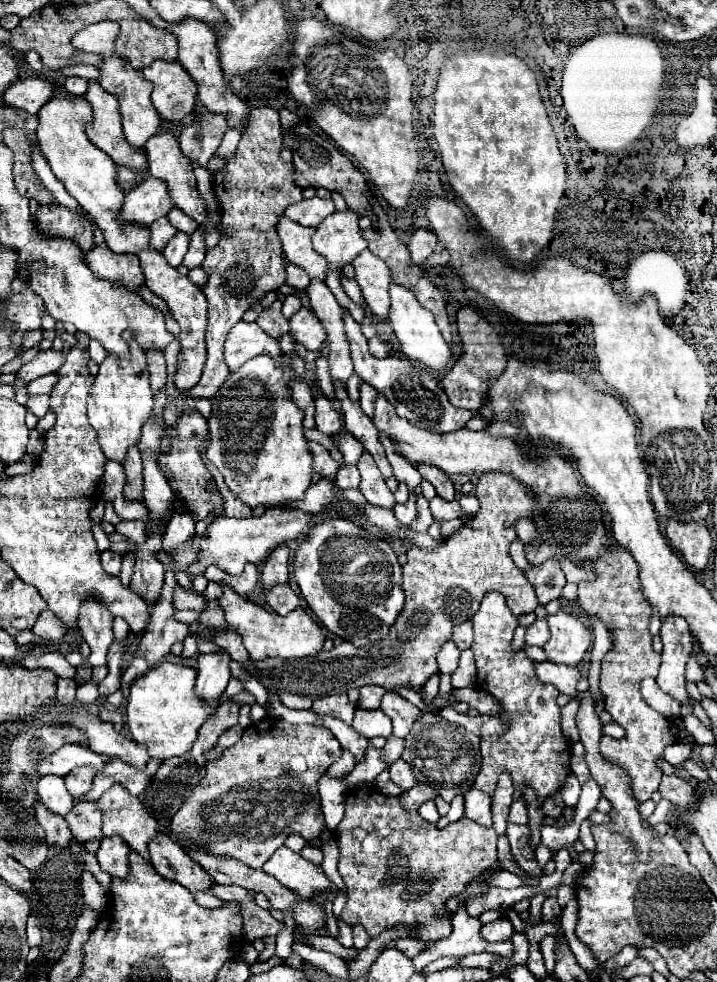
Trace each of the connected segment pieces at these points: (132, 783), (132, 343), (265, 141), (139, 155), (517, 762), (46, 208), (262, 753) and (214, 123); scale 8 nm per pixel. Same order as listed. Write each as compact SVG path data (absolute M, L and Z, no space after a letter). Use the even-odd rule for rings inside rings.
M112 759L112 761L106 763L106 767L100 773L96 773L96 777L92 781L92 789L86 795L82 795L82 797L74 797L74 803L96 801L114 783L120 783L122 787L126 787L132 797L138 797L146 789L148 779L156 773L156 769L160 765L162 765L162 761L152 759L146 765L146 769L136 769L136 767L128 765L128 763L122 763L120 759Z
M126 329L122 333L122 337L130 347L130 357L120 359L114 355L106 355L106 359L100 363L96 381L94 381L94 385L90 389L90 397L88 397L88 419L90 419L90 425L94 427L94 431L98 433L100 449L104 451L104 455L108 459L118 461L118 463L122 463L122 459L126 457L130 443L136 443L140 439L142 425L150 417L150 411L154 405L150 381L148 381L150 373L146 367L146 353L136 343L132 329Z
M266 105L256 107L250 113L234 157L226 159L224 169L212 177L212 189L220 201L224 237L216 247L208 249L202 263L202 269L208 275L208 281L202 287L208 301L208 359L202 379L196 387L184 393L186 397L210 399L218 393L230 373L222 353L226 333L254 303L258 303L268 291L276 291L286 281L286 259L278 241L276 223L288 205L302 201L302 189L294 183L294 165L280 159L280 149L282 127L278 111Z
M94 79L88 81L86 101L92 105L92 111L94 111L94 121L86 129L90 141L98 149L108 153L118 167L128 167L128 169L146 173L148 169L146 151L132 147L124 139L122 121L118 115L118 101L110 97L106 91L102 91L102 87L98 87Z
M498 593L486 595L486 599L482 601L480 611L472 619L474 619L472 651L474 651L474 657L476 657L476 684L480 689L488 691L490 695L494 695L498 699L498 703L504 707L504 713L500 717L508 721L508 731L506 733L498 735L498 737L484 737L482 739L482 743L480 743L482 769L480 769L478 777L476 777L474 787L488 793L488 795L492 795L494 787L496 787L496 781L498 781L498 775L502 771L506 771L506 773L512 775L514 787L518 791L522 791L528 785L544 801L548 795L556 793L564 785L564 781L566 781L566 777L570 773L570 747L568 747L568 743L566 743L566 739L564 739L564 735L560 731L560 707L556 705L558 689L554 685L546 685L546 683L538 681L536 671L534 671L534 663L530 661L530 657L524 651L518 651L518 653L512 651L510 643L512 643L512 633L518 627L518 619L506 607L506 601L502 599L502 595L498 595Z
M58 203L40 205L36 211L38 229L42 229L46 235L62 235L72 239L80 245L82 251L90 251L92 237L94 237L94 223L86 215L78 215L76 211L70 211L66 207L60 207Z
M266 717L246 727L242 739L224 751L222 759L206 763L206 775L174 815L174 833L196 839L194 843L202 843L202 847L210 847L210 851L218 855L230 855L248 867L262 869L270 855L284 845L284 839L290 833L300 833L304 839L312 841L326 831L324 815L320 811L318 779L340 757L342 747L326 727L294 725L276 717Z
M196 105L192 123L188 123L180 133L180 149L186 157L206 167L208 159L222 143L226 129L226 115L214 115L204 105Z

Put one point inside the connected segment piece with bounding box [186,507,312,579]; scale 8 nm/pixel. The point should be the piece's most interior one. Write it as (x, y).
(229, 543)

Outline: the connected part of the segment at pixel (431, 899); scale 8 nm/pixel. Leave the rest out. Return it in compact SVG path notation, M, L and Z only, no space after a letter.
M374 787L350 791L346 815L334 833L342 855L338 873L348 887L342 919L348 925L364 925L370 937L396 923L416 926L417 939L428 945L448 937L453 927L452 917L444 907L446 899L462 891L478 871L498 859L498 835L494 835L492 827L482 827L462 817L440 829L420 815L408 813L400 797L386 797Z

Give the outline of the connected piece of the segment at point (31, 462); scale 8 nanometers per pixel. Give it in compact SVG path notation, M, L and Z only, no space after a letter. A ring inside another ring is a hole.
M26 453L20 461L6 466L5 472L11 477L16 475L24 475L32 472L35 465L35 456Z

